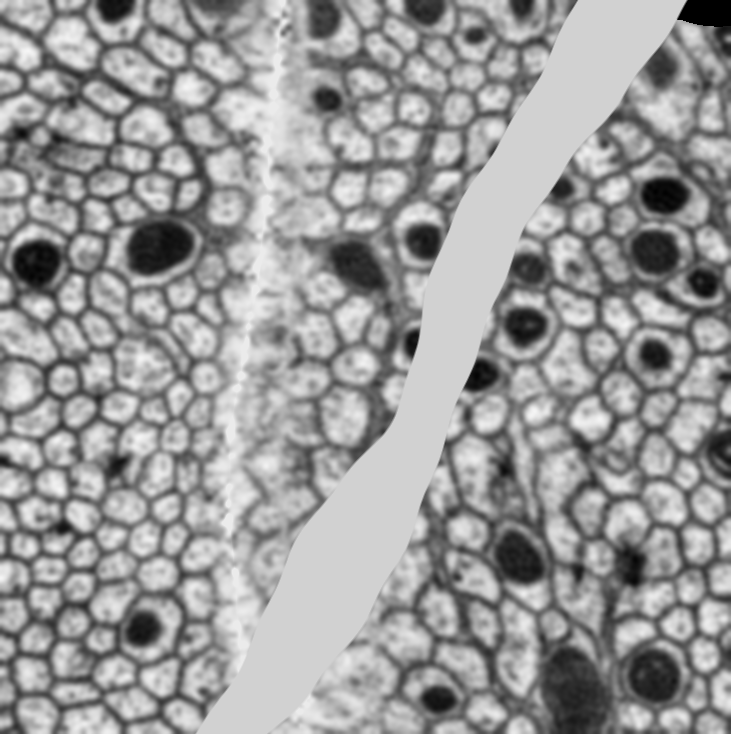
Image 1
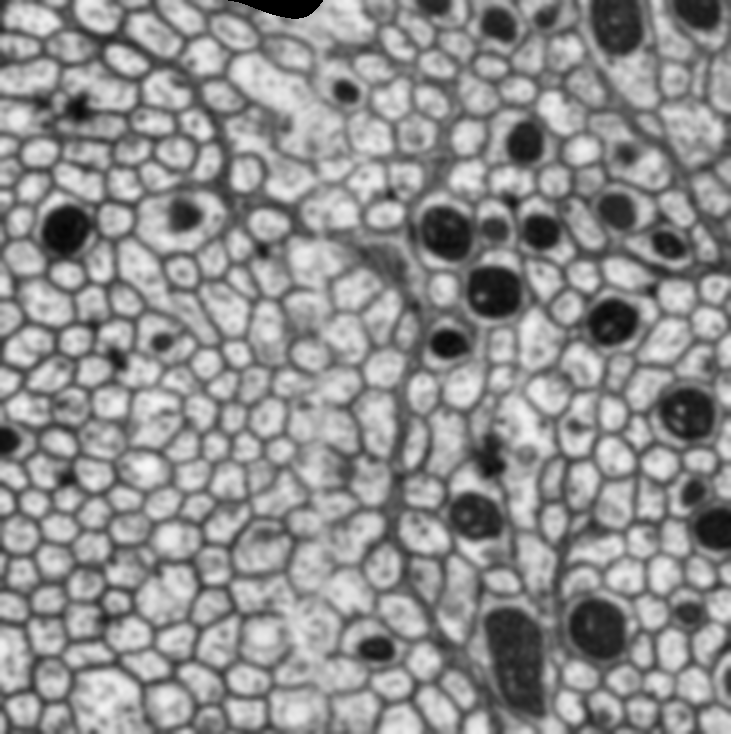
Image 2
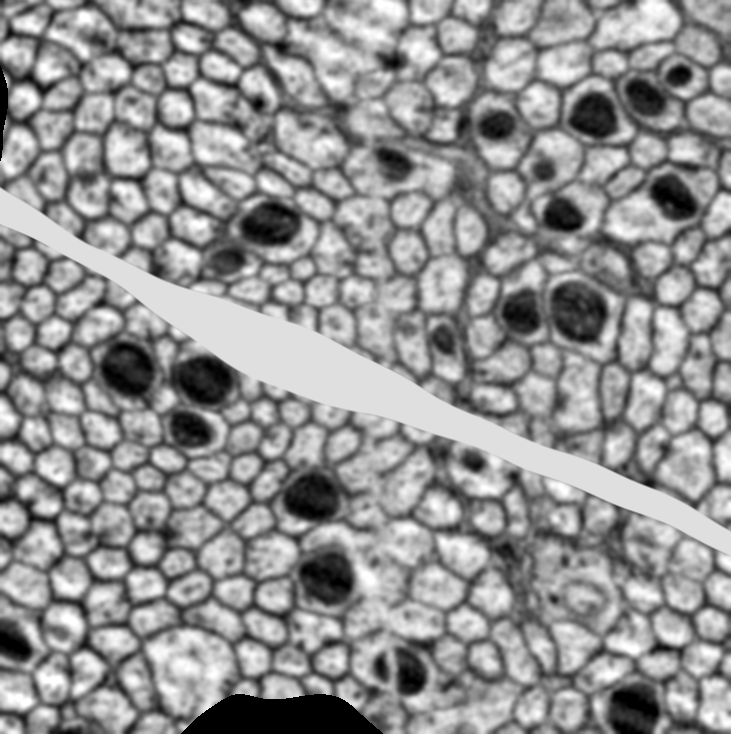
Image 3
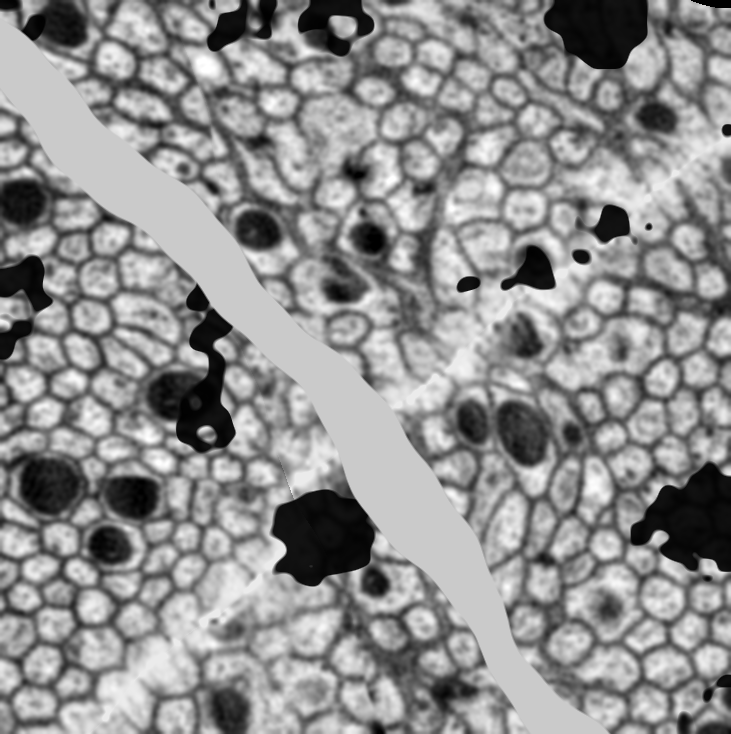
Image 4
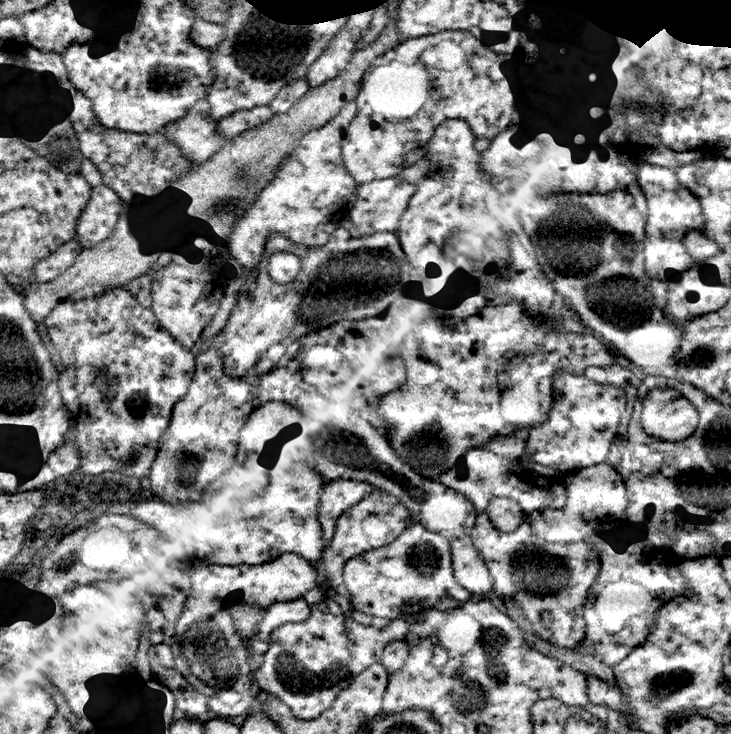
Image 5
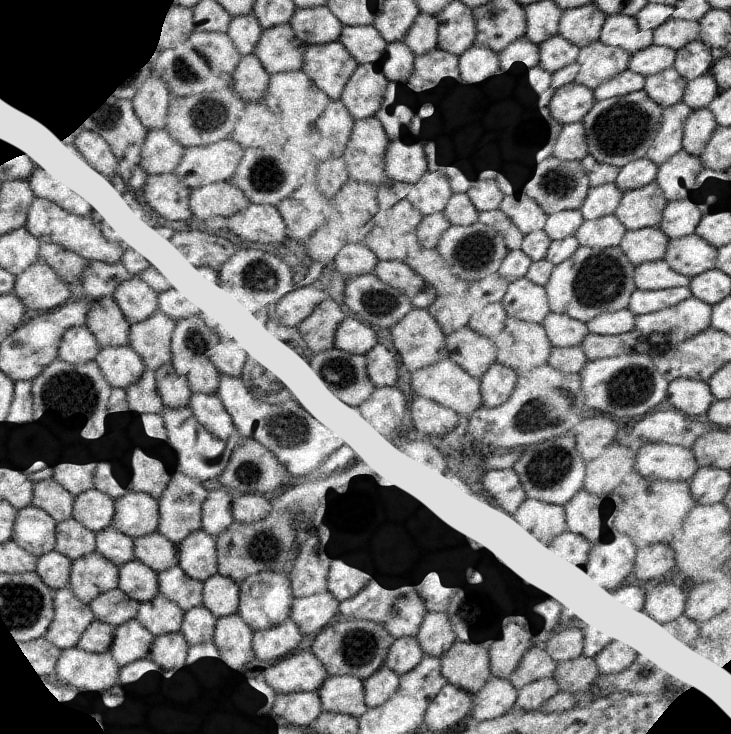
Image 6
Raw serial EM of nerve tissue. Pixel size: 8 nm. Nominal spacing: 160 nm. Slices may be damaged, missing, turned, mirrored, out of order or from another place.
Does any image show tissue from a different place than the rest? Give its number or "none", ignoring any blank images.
5

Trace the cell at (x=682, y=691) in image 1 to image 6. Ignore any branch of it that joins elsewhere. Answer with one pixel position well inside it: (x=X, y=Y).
(x=76, y=346)

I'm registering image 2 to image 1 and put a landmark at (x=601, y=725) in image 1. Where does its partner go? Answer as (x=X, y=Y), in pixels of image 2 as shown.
(x=545, y=676)

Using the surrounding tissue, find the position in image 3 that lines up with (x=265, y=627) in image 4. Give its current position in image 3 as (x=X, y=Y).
(x=352, y=500)

